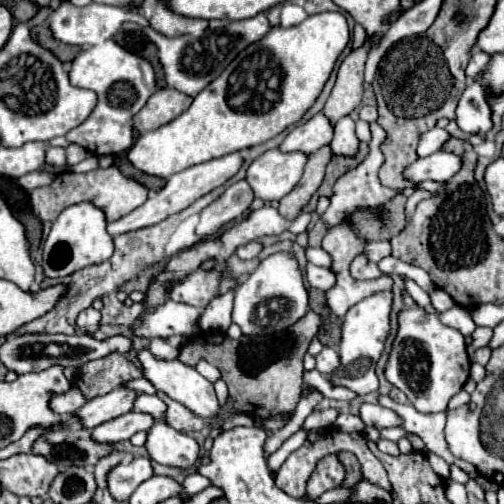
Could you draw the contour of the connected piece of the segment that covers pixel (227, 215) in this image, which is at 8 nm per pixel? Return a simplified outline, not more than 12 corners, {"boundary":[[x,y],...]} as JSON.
{"boundary":[[246,180],[200,212],[196,234],[204,240],[236,222],[252,204]]}

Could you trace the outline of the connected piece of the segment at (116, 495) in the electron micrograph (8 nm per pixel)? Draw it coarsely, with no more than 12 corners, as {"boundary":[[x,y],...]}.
{"boundary":[[134,458],[108,472],[108,490],[124,502],[148,478],[152,462]]}

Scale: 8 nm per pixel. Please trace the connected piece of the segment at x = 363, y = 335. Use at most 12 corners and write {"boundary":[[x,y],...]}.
{"boundary":[[392,292],[354,304],[342,320],[342,368],[332,386],[378,390]]}

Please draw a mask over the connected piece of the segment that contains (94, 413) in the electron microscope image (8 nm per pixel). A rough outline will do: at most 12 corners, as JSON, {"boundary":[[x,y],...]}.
{"boundary":[[116,388],[88,400],[82,428],[96,428],[132,410],[138,392]]}

